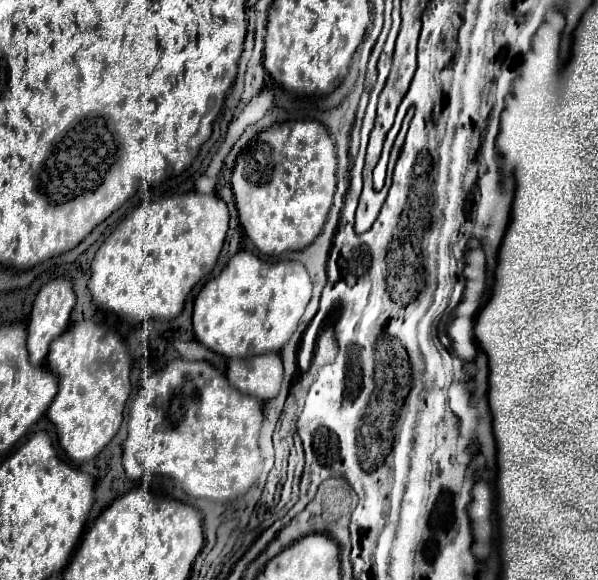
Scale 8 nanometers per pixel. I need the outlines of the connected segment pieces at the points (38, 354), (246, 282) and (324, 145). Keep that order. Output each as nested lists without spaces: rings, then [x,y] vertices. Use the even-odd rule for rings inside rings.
[[[56,278],[50,280],[48,284],[44,284],[32,304],[32,312],[30,312],[30,322],[28,322],[28,354],[30,354],[30,364],[38,366],[46,360],[48,356],[48,346],[50,342],[60,336],[70,322],[70,312],[76,304],[76,296],[72,290],[72,284],[66,278]]]
[[[238,252],[226,268],[208,280],[194,298],[192,326],[196,340],[226,356],[246,358],[262,352],[280,352],[294,334],[312,294],[306,268],[296,260],[264,262],[252,252]]]
[[[316,120],[284,122],[260,132],[238,156],[232,172],[232,192],[240,224],[246,236],[266,256],[278,256],[286,250],[306,248],[326,222],[336,192],[336,144],[324,124]]]

